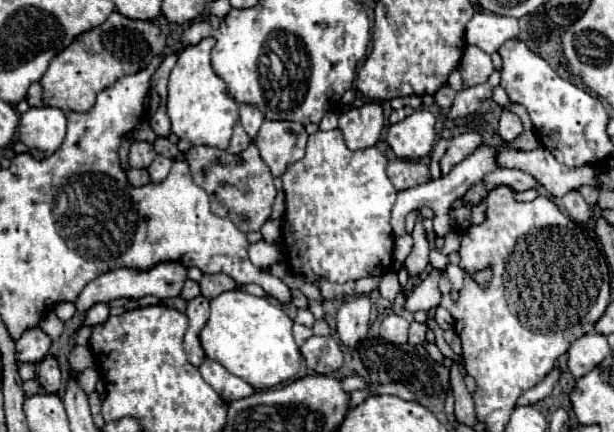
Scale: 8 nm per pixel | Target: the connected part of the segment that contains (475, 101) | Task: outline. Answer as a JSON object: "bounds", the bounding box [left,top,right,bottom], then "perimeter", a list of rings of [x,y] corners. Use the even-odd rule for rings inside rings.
{"bounds":[450,70,500,118],"perimeter":[[[494,70],[492,76],[488,78],[488,82],[480,84],[480,86],[472,86],[472,88],[466,88],[466,90],[460,90],[454,98],[454,104],[450,108],[450,118],[462,118],[462,116],[468,116],[468,114],[474,114],[482,100],[490,98],[492,96],[492,90],[500,84],[500,72]]]}

